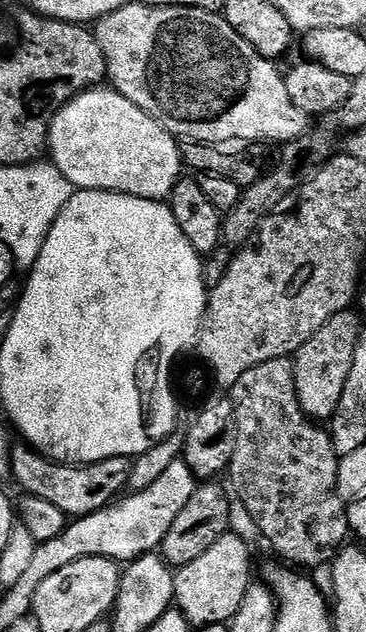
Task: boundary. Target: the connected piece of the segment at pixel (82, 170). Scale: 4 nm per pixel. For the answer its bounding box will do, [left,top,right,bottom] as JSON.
[48,88,183,202]

